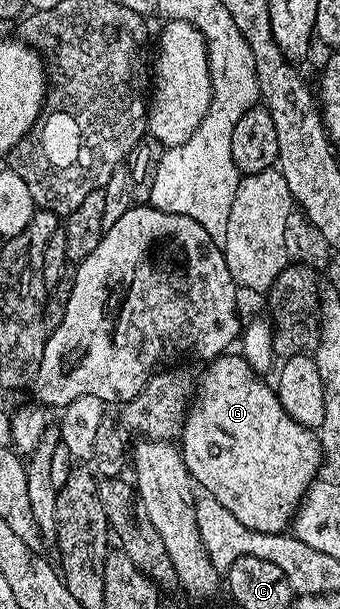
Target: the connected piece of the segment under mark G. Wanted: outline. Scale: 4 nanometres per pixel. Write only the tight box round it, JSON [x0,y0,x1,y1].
[179,354,323,534]

